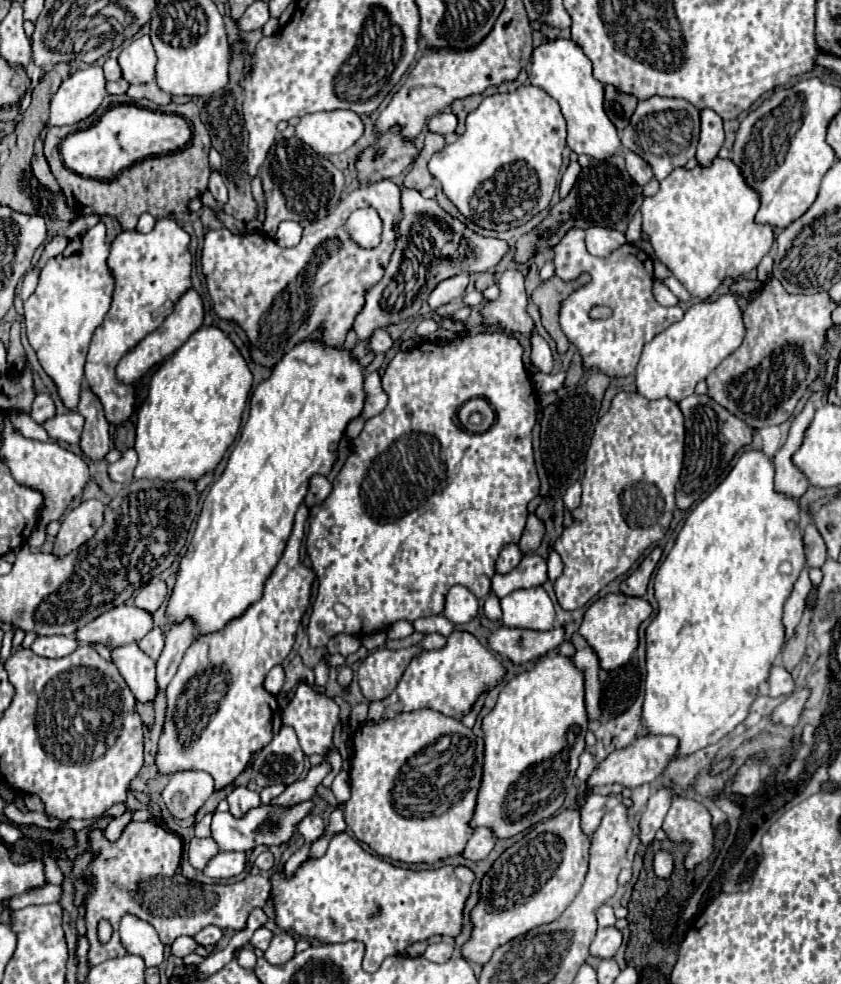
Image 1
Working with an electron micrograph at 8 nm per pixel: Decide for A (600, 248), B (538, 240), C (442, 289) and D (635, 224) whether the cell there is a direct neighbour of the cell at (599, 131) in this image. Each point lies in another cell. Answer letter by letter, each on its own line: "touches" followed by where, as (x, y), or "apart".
A: apart
B: touches (606, 158)
C: apart
D: apart

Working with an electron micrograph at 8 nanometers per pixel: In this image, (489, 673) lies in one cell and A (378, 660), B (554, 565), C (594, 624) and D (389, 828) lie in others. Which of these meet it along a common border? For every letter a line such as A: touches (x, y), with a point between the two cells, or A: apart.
A: touches (406, 667)
B: apart
C: apart
D: touches (416, 709)

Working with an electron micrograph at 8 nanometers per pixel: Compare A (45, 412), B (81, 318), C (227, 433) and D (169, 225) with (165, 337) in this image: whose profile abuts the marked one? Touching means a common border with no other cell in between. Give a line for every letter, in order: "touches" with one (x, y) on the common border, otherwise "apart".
A: apart
B: apart
C: touches (179, 346)
D: touches (141, 339)

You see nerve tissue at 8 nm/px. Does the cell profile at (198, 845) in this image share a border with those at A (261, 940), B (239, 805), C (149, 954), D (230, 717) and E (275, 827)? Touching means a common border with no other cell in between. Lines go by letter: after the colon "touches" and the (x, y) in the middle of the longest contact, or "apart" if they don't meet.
A: apart
B: apart
C: apart
D: apart
E: touches (214, 843)

